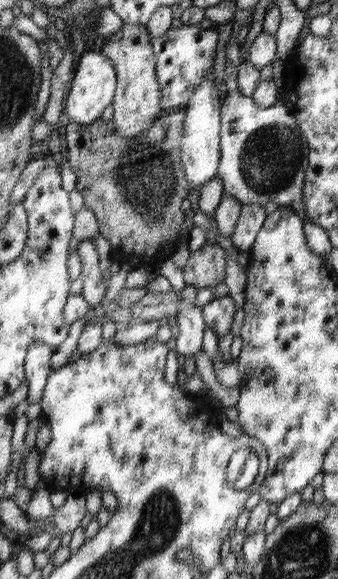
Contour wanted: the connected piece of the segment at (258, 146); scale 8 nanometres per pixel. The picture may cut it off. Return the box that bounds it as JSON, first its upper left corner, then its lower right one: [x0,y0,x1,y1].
[217,85,308,215]

